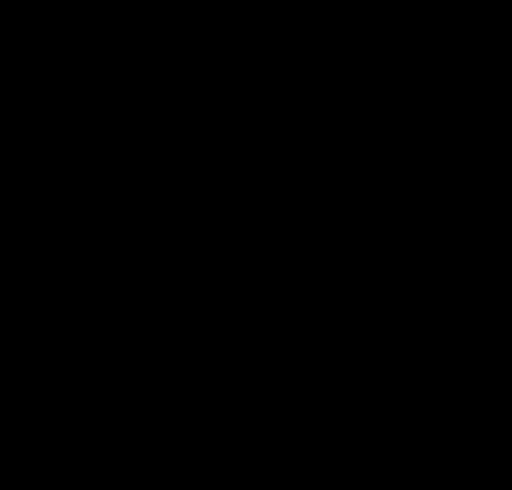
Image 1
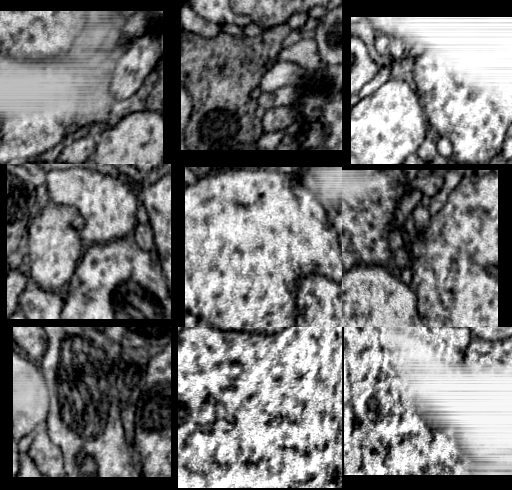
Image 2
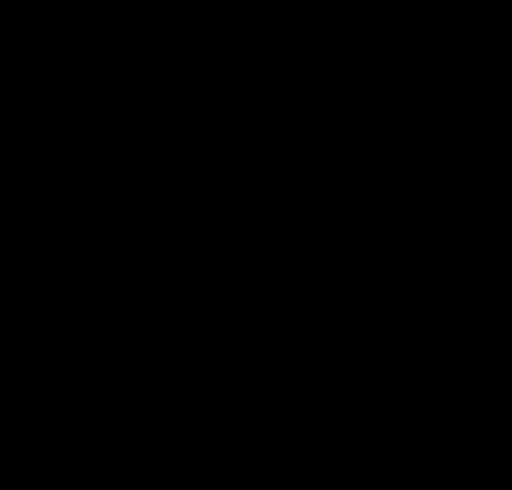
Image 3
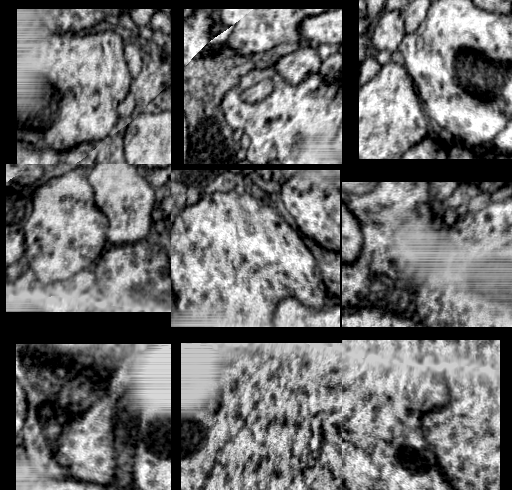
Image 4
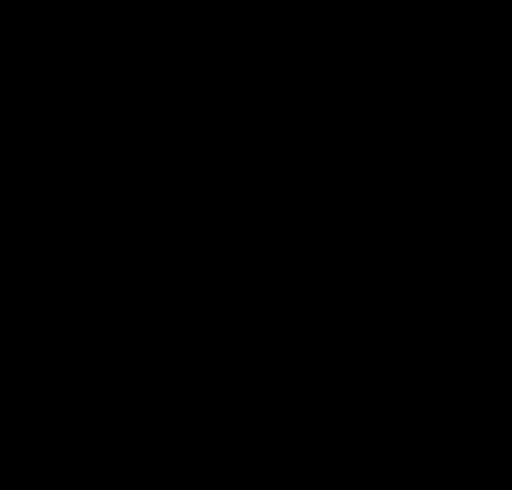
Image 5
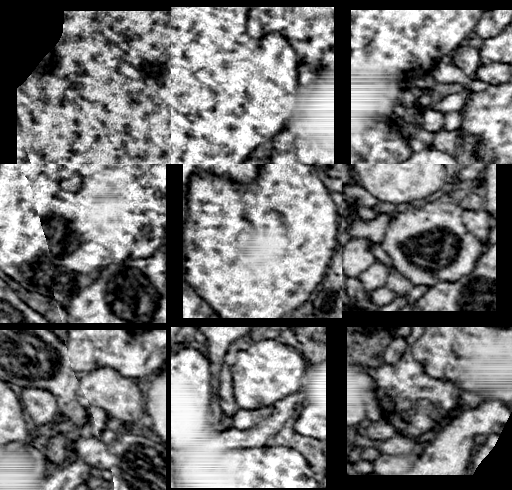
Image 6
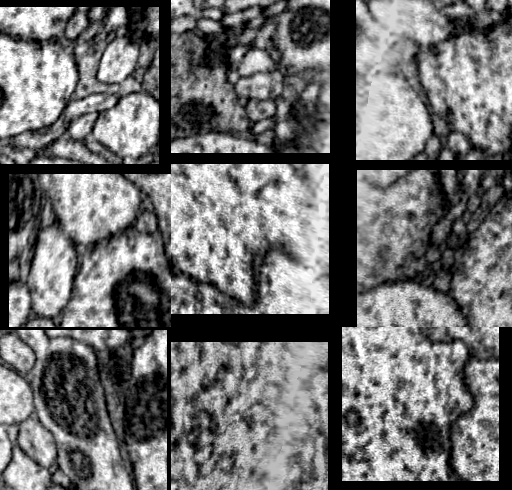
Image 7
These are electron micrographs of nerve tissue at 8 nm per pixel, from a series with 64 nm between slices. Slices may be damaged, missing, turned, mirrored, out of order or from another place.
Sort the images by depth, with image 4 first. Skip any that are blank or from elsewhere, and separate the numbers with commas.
4, 2, 7, 6

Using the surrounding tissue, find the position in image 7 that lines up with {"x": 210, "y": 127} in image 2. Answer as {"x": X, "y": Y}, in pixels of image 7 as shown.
{"x": 189, "y": 113}

